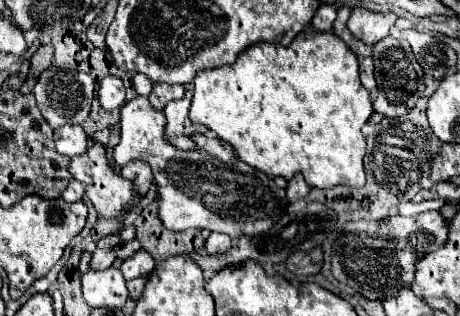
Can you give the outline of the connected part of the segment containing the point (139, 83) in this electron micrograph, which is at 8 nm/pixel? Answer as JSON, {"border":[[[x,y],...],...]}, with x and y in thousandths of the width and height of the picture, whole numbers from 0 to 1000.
{"border":[[[307,231],[293,237],[289,275],[293,275],[293,288],[298,288],[302,301],[315,301],[315,307],[320,307],[320,301],[328,294],[328,256],[324,256],[315,237],[307,237]]]}

